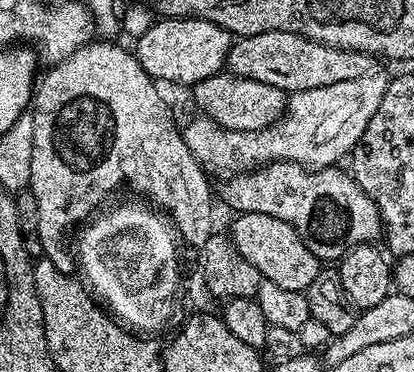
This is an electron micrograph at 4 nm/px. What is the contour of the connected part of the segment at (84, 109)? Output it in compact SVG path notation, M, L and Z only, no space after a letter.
M93 39L88 44L82 46L78 51L74 51L65 61L57 61L51 66L52 70L48 74L41 76L38 86L34 91L34 100L30 106L30 116L34 123L34 143L32 144L32 163L30 165L30 192L34 195L34 199L38 199L38 235L40 242L44 248L43 256L50 262L54 263L59 270L67 272L70 267L68 265L68 249L64 244L64 229L68 222L76 219L76 213L84 213L94 209L96 205L100 205L102 201L112 197L112 191L116 189L116 185L132 185L136 191L148 191L152 197L159 198L164 205L172 209L176 214L176 218L180 221L178 231L182 231L182 235L193 243L204 245L209 235L214 232L212 225L212 185L209 174L198 163L198 159L194 159L194 155L184 142L183 132L174 122L168 118L168 109L164 106L164 101L160 98L157 82L152 80L152 76L142 67L142 63L138 63L135 52L131 48L123 49L117 42L112 39Z

